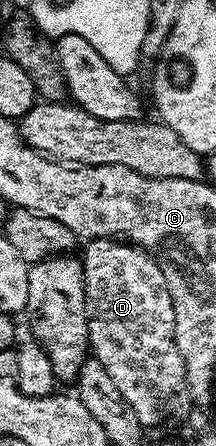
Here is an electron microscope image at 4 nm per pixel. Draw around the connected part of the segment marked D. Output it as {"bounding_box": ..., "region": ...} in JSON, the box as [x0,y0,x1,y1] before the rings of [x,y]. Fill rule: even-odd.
{"bounding_box":[82,238,194,429],"region":[[[94,238],[85,246],[88,247],[85,248],[84,254],[82,253],[82,261],[84,263],[84,291],[88,305],[88,344],[91,357],[97,358],[102,364],[102,368],[106,368],[106,372],[110,376],[110,380],[114,380],[118,392],[122,392],[122,400],[126,400],[126,404],[130,404],[130,408],[134,408],[134,416],[138,416],[141,427],[148,429],[156,426],[176,426],[179,422],[186,421],[188,413],[193,413],[194,407],[186,384],[186,364],[182,360],[174,340],[174,324],[176,323],[174,320],[174,304],[170,296],[170,288],[166,284],[166,276],[162,276],[162,268],[145,250],[123,240]]]}

